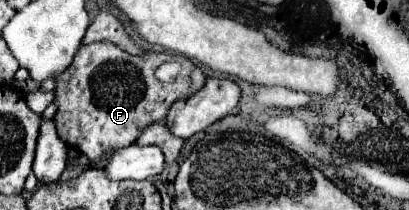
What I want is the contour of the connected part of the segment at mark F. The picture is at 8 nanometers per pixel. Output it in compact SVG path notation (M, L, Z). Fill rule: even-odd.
M95 42L81 46L73 64L57 76L57 114L53 120L61 140L85 154L93 168L101 168L107 152L131 146L147 124L165 120L177 100L193 96L203 84L203 72L185 56L159 52L131 56L115 44Z

